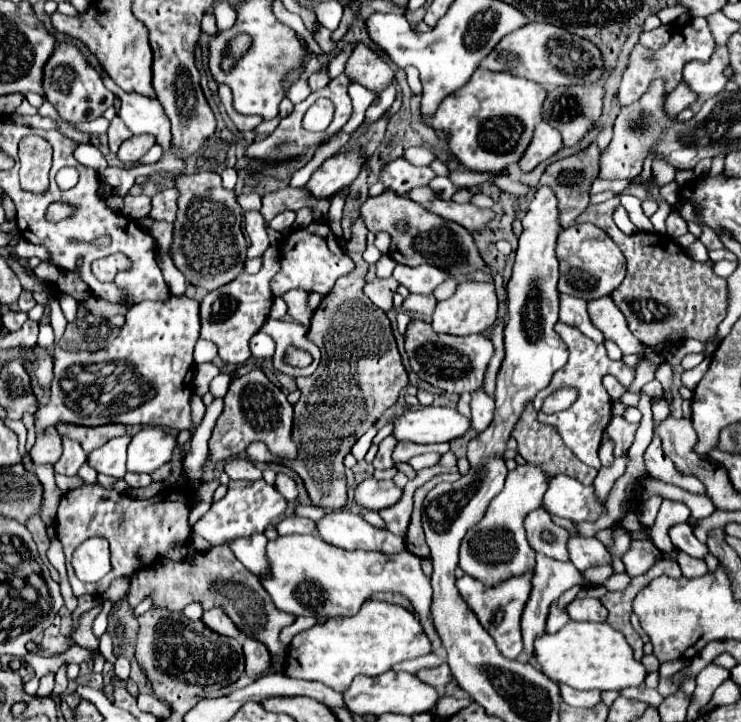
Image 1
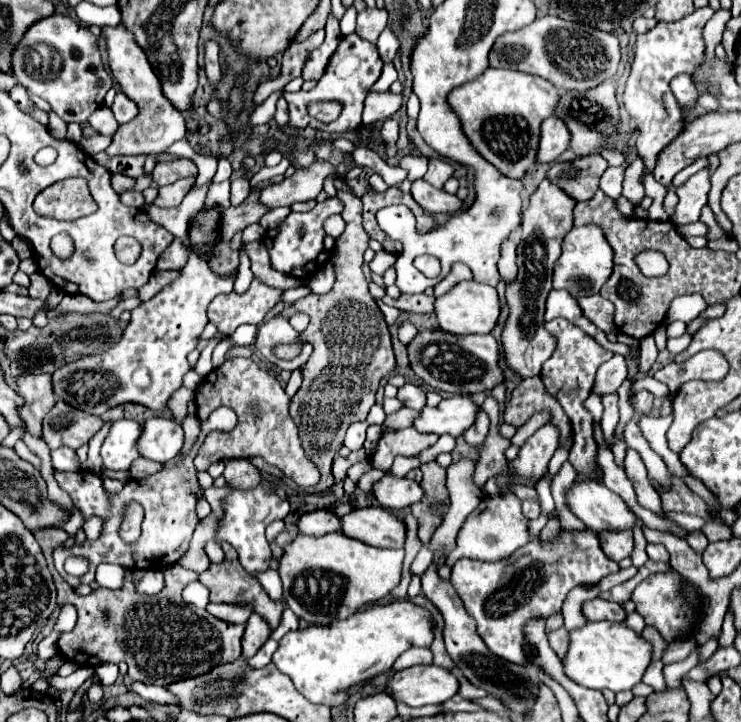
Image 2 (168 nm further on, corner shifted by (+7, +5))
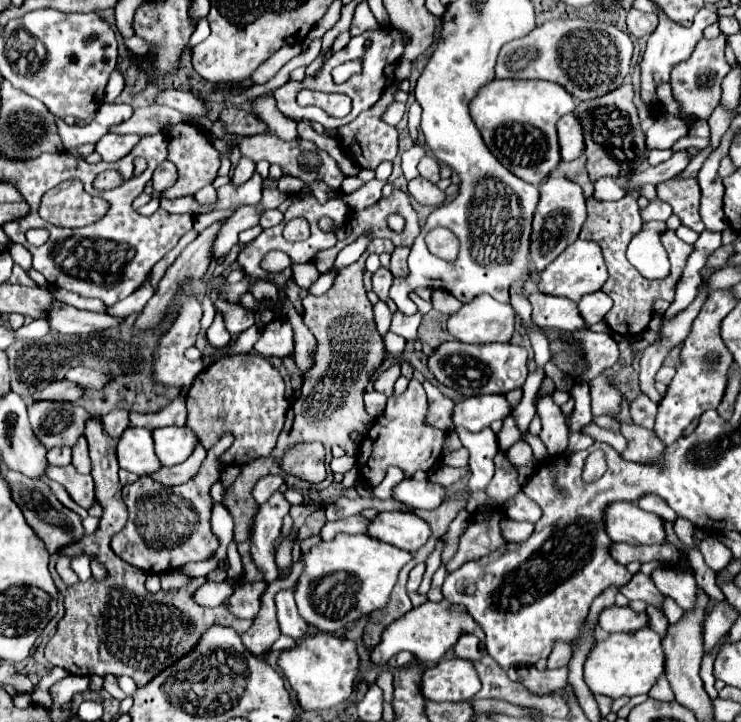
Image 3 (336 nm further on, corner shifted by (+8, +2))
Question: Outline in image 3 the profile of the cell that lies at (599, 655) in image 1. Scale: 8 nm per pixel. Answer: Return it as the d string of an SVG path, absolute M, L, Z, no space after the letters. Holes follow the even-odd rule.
M641 628L637 632L613 632L595 640L595 646L585 660L585 682L593 694L631 698L637 694L647 694L657 678L663 676L663 666L665 656L657 632L651 628Z

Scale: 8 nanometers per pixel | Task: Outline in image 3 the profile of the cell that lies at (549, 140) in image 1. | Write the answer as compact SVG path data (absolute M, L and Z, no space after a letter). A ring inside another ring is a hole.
M565 114L557 122L557 138L561 162L575 160L583 152L583 132L579 130L579 120L575 120L573 114Z

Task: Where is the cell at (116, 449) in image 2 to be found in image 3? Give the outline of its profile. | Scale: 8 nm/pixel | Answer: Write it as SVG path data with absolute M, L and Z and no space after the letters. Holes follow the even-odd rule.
M127 428L117 440L119 468L139 476L147 476L159 470L159 460L153 452L153 438L147 428Z

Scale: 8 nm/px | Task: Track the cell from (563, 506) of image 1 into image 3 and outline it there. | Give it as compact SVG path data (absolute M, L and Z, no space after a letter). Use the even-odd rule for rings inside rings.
M613 502L603 512L605 532L613 542L629 544L663 544L663 520L651 512L643 512L631 502Z

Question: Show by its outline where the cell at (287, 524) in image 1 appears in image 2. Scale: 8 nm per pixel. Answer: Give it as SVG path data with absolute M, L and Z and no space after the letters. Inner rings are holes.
M314 509L306 515L302 515L296 521L296 525L298 525L300 533L320 537L320 535L326 535L332 531L340 531L340 517L328 509Z

